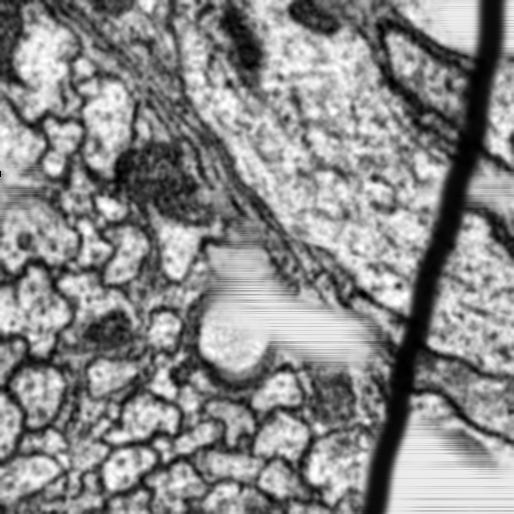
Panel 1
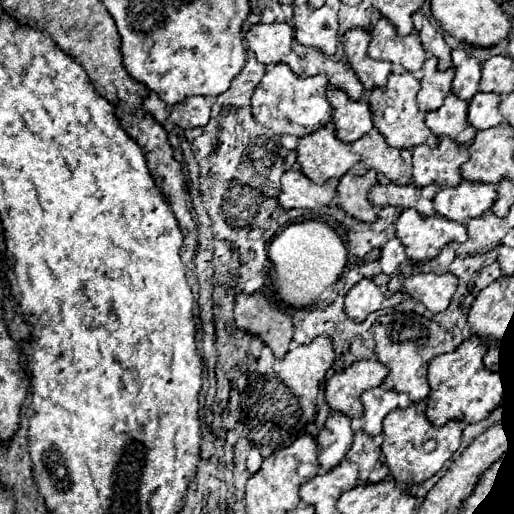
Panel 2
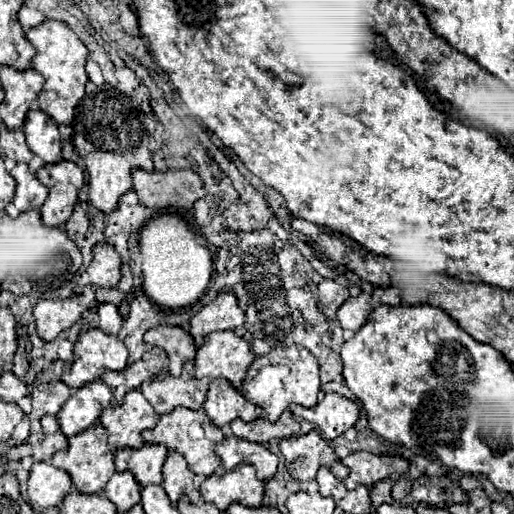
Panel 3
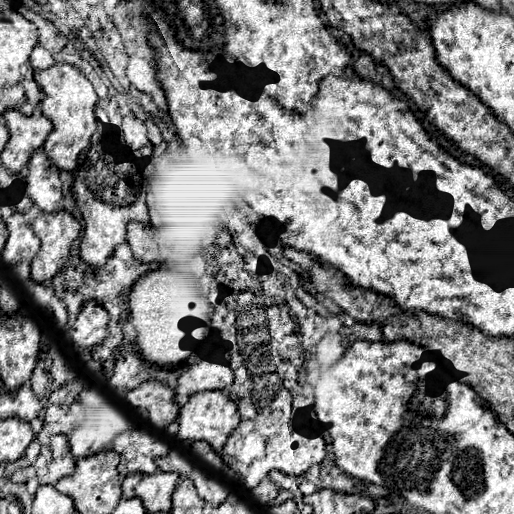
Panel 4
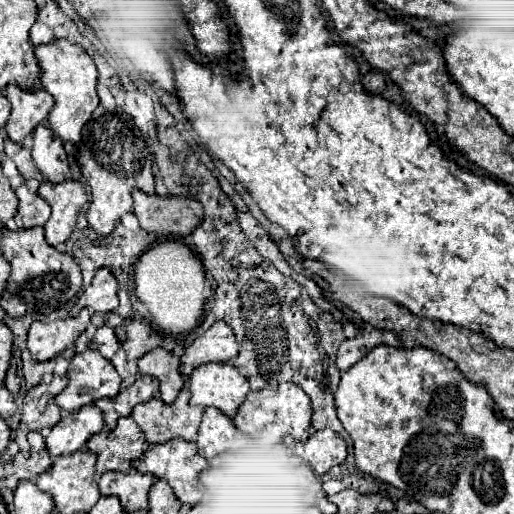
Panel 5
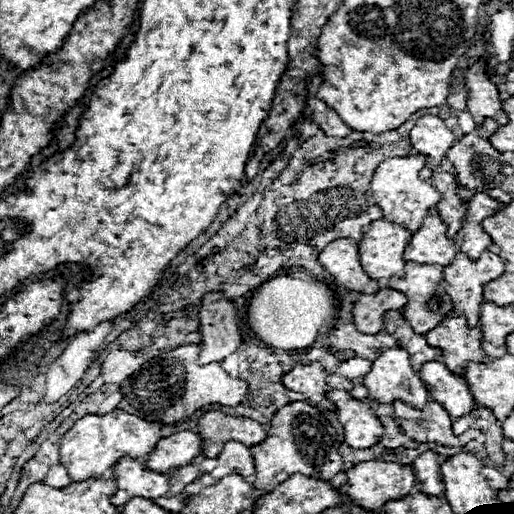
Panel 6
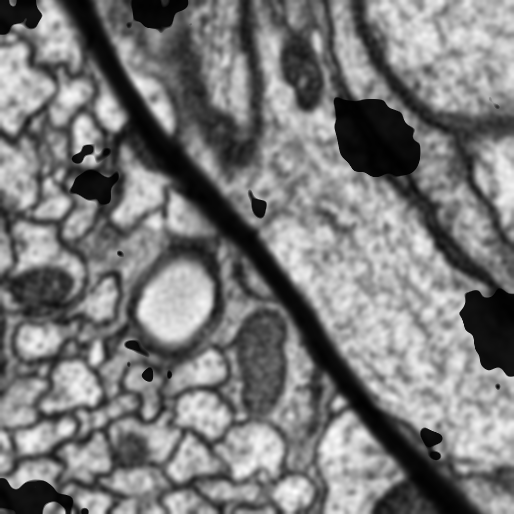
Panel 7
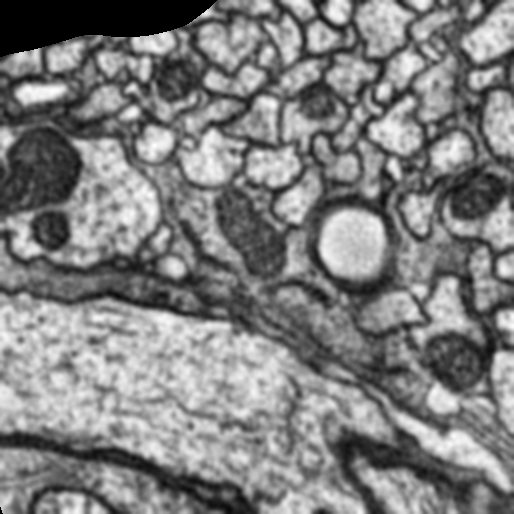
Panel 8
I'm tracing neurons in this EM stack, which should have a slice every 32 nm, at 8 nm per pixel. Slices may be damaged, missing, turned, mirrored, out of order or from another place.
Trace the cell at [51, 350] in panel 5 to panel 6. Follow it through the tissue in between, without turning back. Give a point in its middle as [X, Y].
[362, 428]

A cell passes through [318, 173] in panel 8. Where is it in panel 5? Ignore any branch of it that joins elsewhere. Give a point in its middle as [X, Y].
[219, 344]

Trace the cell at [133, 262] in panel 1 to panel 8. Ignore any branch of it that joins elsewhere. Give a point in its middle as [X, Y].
[488, 292]

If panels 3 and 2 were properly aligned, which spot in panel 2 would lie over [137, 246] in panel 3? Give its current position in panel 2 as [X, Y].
[325, 297]

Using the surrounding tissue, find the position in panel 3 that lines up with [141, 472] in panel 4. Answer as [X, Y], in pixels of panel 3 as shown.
[130, 447]

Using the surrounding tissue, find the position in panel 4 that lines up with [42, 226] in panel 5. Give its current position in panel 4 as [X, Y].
[29, 260]

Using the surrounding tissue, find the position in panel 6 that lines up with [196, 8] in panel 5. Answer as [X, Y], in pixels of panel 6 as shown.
[12, 325]

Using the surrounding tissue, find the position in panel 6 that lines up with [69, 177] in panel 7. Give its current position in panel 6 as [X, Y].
[208, 456]

